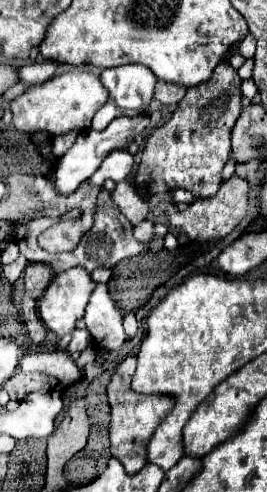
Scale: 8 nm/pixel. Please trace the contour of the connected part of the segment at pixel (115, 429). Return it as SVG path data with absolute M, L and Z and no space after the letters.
M128 356L112 374L112 380L108 384L108 402L112 408L112 420L110 420L110 452L114 458L118 458L124 464L124 470L128 476L138 474L140 468L146 464L146 446L168 410L172 408L170 396L144 396L136 394L130 388L130 380L136 368L136 356Z

